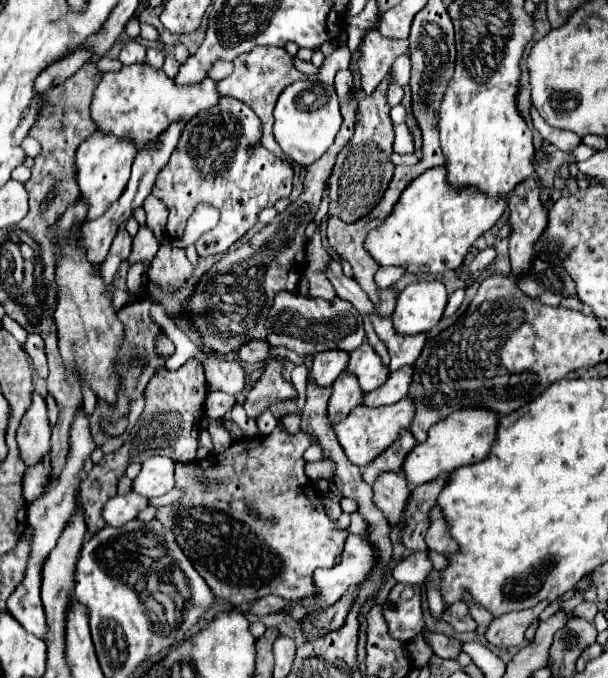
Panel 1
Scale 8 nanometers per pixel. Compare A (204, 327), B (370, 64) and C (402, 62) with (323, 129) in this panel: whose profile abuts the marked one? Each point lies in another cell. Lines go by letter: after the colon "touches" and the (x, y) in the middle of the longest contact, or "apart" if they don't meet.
A: touches (335, 136)
B: apart
C: apart

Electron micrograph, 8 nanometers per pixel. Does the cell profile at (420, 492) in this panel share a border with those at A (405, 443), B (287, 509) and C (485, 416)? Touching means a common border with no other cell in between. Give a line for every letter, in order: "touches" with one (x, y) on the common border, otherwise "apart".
A: apart
B: apart
C: touches (429, 480)

